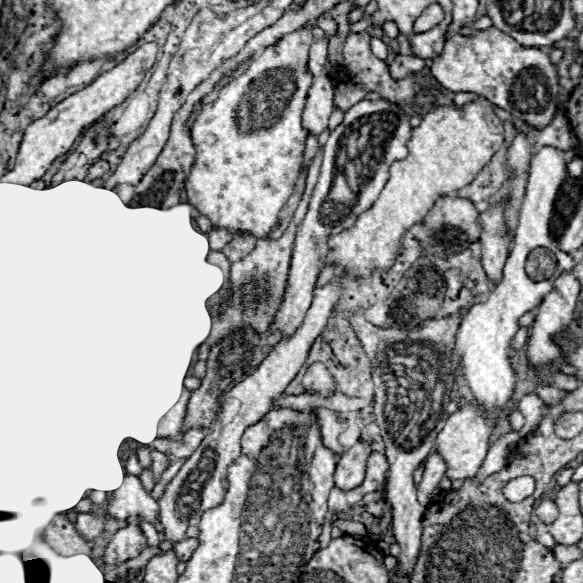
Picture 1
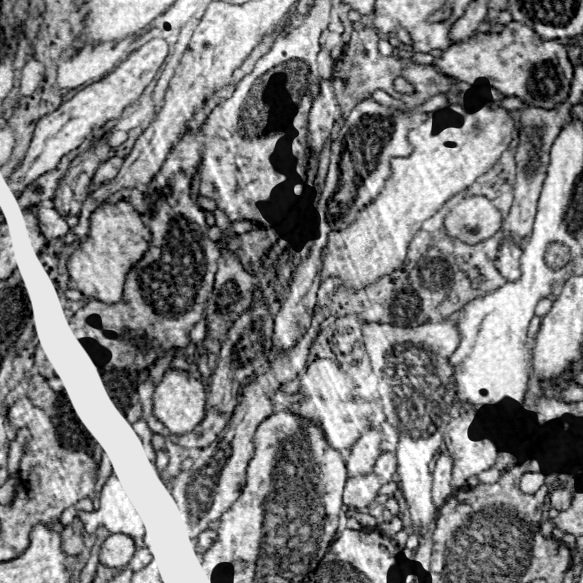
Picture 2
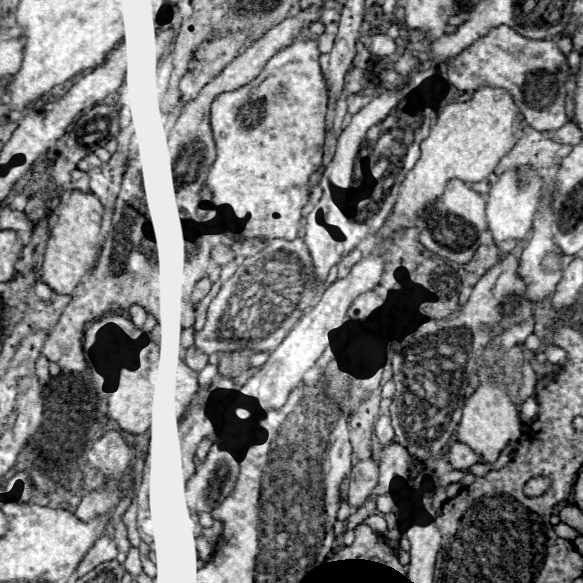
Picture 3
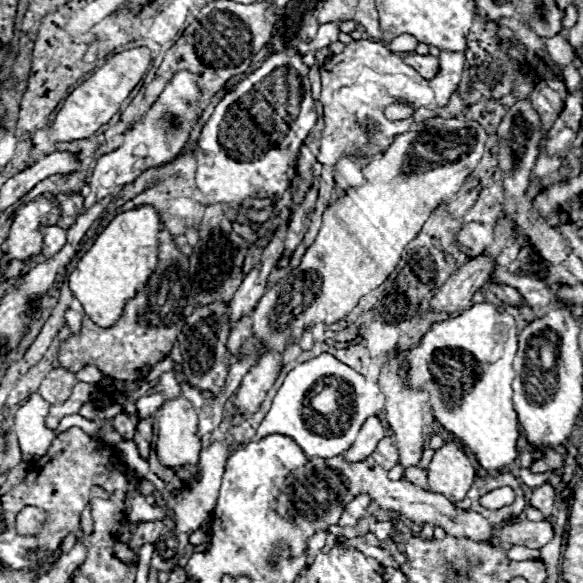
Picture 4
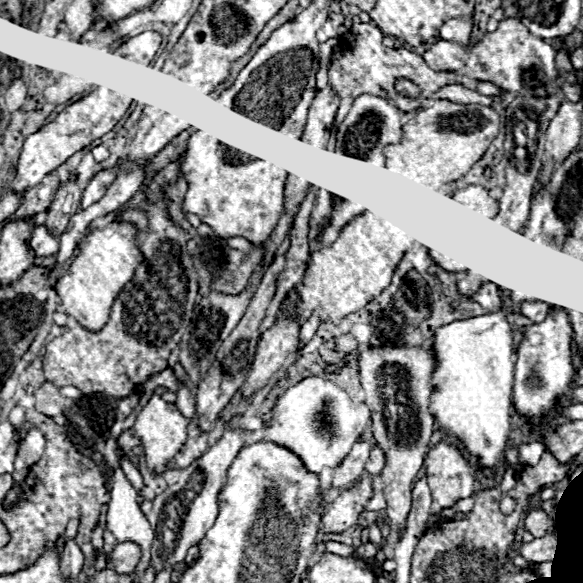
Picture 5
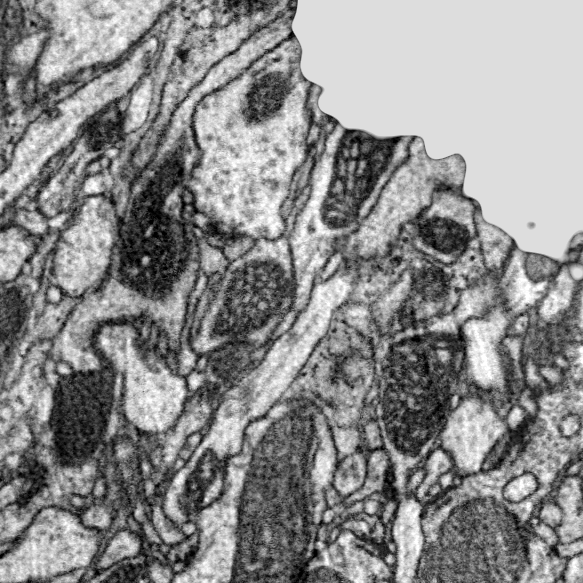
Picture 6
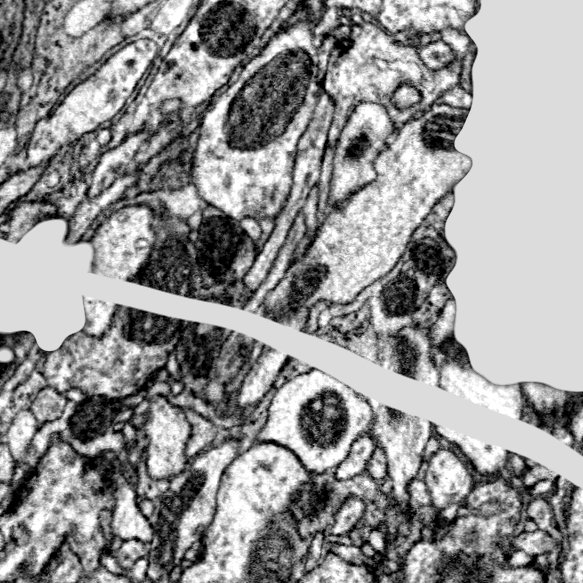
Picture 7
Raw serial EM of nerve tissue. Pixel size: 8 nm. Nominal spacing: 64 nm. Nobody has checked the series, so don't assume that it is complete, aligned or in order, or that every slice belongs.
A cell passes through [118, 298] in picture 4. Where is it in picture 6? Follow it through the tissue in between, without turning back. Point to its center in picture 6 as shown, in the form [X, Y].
[83, 257]

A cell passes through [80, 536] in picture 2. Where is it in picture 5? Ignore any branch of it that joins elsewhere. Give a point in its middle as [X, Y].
[72, 558]

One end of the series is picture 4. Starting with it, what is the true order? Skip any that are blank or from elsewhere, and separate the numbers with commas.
4, 7, 5, 2, 1, 6, 3

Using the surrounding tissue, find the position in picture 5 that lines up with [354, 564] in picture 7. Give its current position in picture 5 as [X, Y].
[354, 565]

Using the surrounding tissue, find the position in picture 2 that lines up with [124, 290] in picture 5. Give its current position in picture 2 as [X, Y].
[141, 272]

